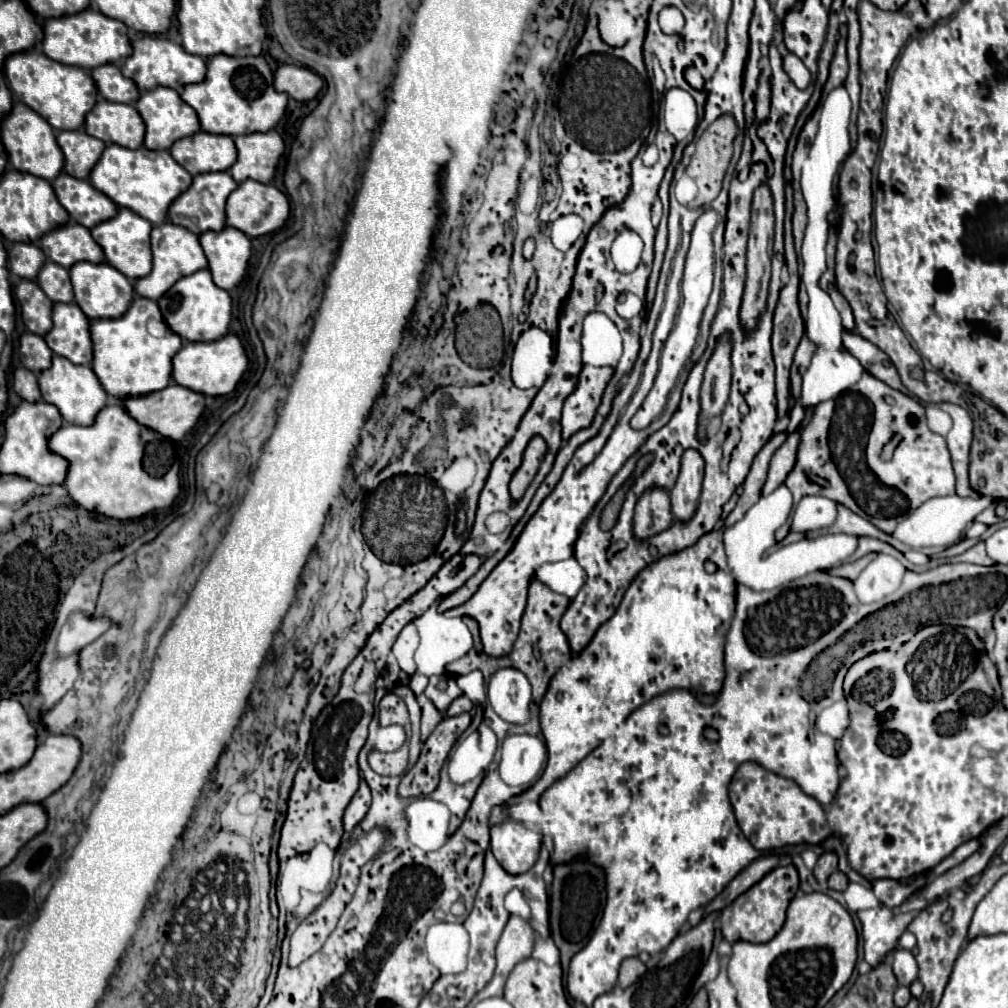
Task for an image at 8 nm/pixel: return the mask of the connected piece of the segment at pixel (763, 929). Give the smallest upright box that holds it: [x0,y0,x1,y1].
[721,865,799,943]

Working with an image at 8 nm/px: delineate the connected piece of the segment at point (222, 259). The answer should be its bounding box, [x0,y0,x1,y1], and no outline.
[201,227,251,289]

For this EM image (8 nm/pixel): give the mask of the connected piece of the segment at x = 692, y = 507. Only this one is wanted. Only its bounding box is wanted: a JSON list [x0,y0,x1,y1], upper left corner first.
[671,449,703,523]

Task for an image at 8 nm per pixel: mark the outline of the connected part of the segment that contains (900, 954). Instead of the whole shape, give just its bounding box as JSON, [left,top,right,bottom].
[893,949,919,987]

